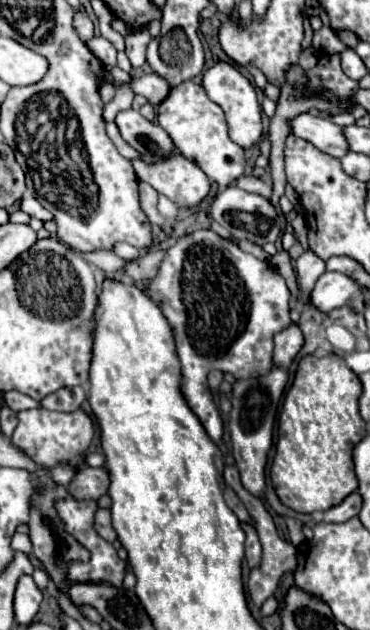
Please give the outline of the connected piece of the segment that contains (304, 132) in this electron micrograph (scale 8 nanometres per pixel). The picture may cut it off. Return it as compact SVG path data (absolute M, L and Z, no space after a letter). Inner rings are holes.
M301 113L289 119L289 127L293 135L313 143L319 151L327 155L343 157L349 151L347 141L343 137L343 129L325 117L313 117L311 113Z

